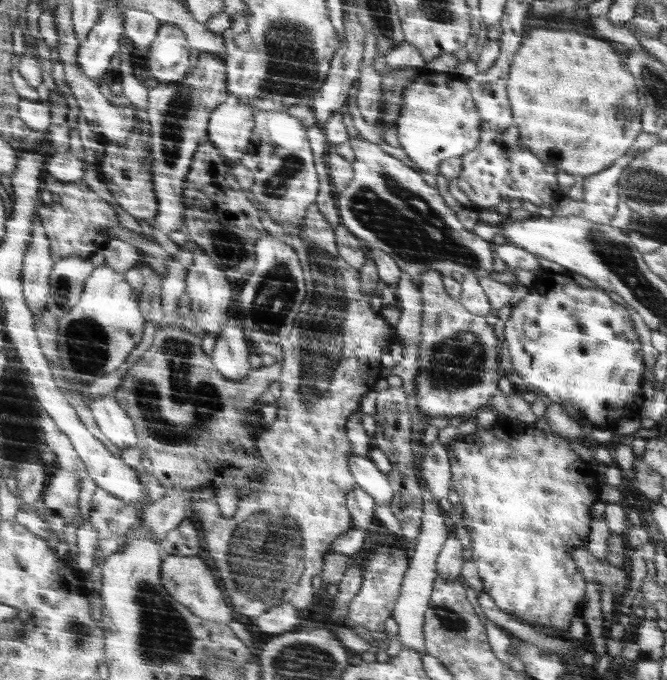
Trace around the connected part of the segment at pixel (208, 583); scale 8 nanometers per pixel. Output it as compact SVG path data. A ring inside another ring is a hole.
M166 555L162 578L164 586L171 592L171 595L191 608L194 614L224 624L232 620L232 610L228 606L228 600L220 588L216 574L206 564L206 559L199 556Z

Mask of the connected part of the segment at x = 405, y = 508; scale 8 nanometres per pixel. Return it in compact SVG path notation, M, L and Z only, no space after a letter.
M388 387L378 393L376 398L376 413L373 418L376 424L372 436L372 447L378 448L383 455L388 457L392 469L387 474L389 483L393 488L393 499L389 504L392 514L398 518L402 529L402 540L411 546L421 532L422 497L419 482L414 471L414 455L412 455L412 428L409 425L410 406L408 406L408 395L404 393L403 387Z

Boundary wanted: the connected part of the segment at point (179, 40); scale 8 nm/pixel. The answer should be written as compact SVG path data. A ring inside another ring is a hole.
M163 23L157 40L147 55L148 65L160 83L178 84L191 71L193 47L188 35L174 23Z

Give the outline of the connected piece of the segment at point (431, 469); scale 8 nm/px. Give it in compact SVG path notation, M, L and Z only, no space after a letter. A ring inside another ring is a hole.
M436 440L426 450L420 463L421 477L428 488L438 499L446 497L451 490L450 460L448 460L448 446Z

